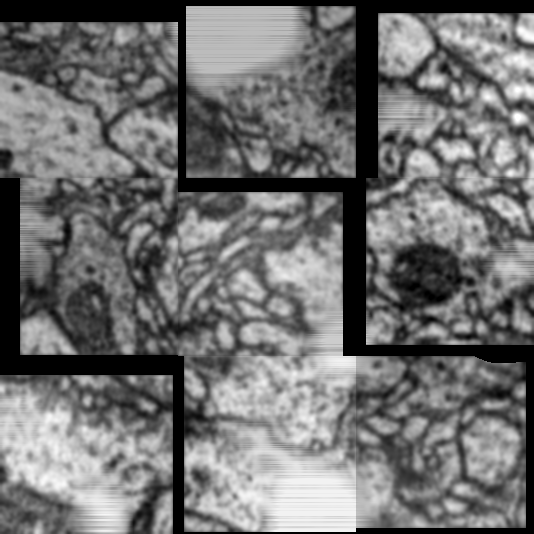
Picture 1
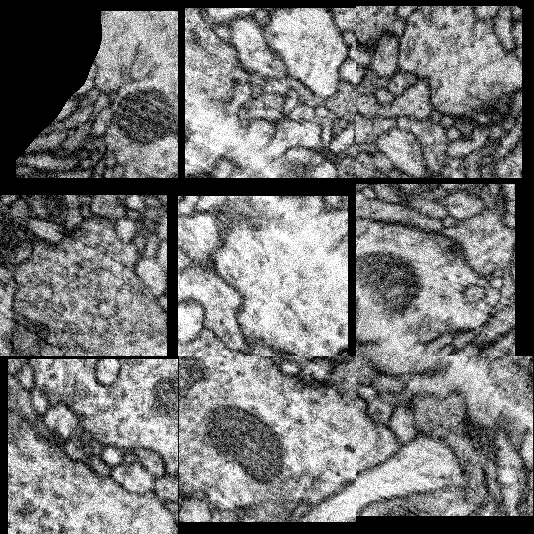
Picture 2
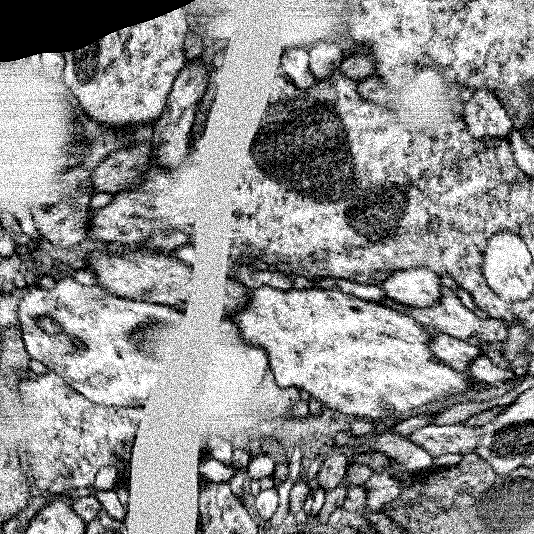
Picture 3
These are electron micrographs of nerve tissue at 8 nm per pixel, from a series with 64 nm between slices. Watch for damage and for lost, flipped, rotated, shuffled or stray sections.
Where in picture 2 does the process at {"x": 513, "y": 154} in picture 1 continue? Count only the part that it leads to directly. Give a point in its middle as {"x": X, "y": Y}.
{"x": 402, "y": 147}

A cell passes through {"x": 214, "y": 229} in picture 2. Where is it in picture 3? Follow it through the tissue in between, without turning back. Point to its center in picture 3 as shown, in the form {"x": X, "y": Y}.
{"x": 497, "y": 376}

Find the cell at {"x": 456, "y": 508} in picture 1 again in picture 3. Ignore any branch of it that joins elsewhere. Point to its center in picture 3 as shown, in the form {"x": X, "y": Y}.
{"x": 110, "y": 502}

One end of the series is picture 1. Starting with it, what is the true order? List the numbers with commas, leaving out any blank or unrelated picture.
1, 3, 2

